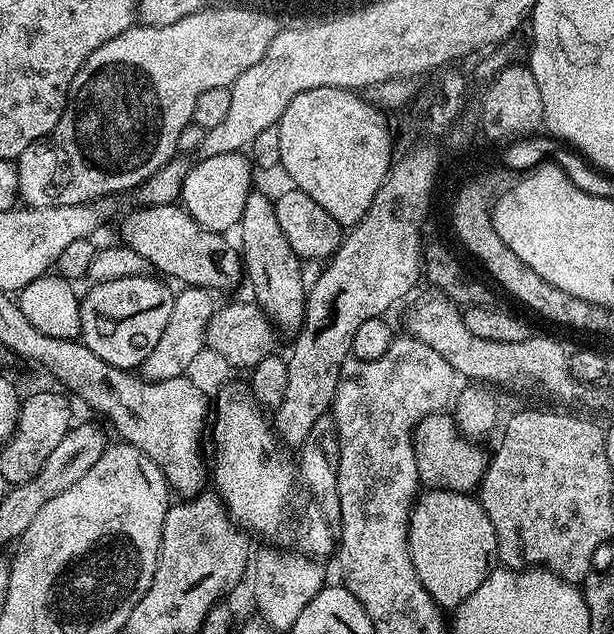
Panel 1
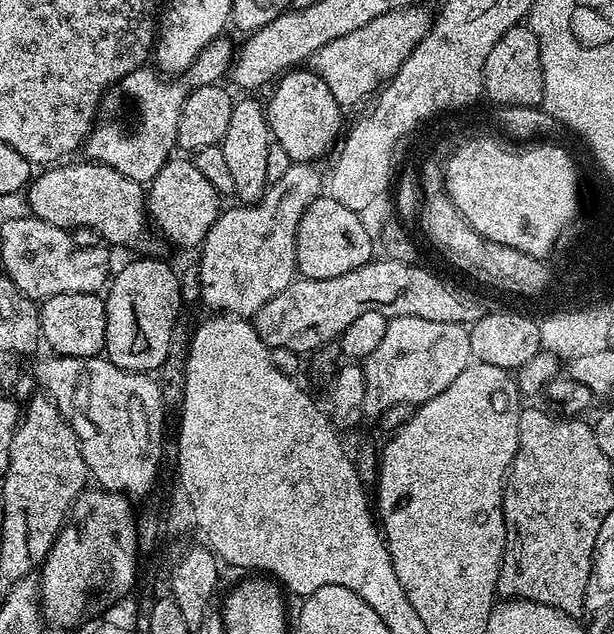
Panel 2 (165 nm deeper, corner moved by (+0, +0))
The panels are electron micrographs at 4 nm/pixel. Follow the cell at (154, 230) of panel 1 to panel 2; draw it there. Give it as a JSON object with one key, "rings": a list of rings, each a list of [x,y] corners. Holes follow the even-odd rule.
{"rings":[[[83,163],[45,167],[41,171],[44,173],[41,176],[39,173],[26,189],[27,211],[42,222],[50,222],[50,226],[94,230],[101,241],[109,245],[117,244],[120,248],[146,247],[152,236],[148,233],[150,217],[145,189],[137,180],[126,178],[126,174],[118,174],[118,170],[110,166]]]}

